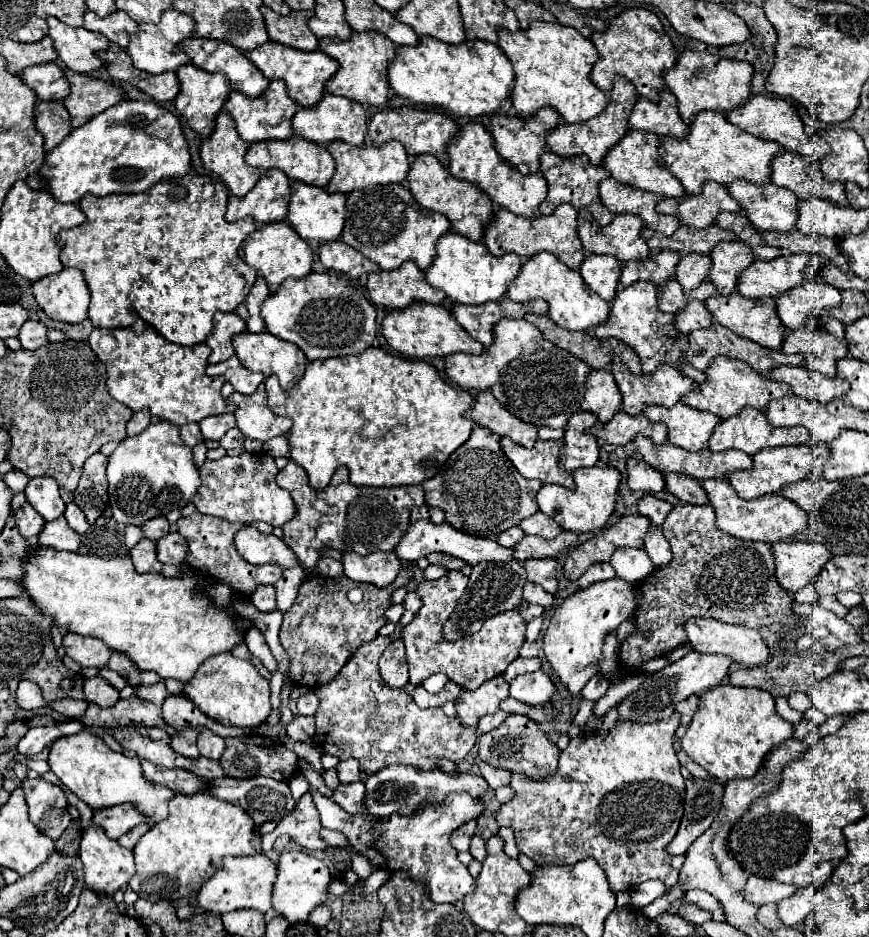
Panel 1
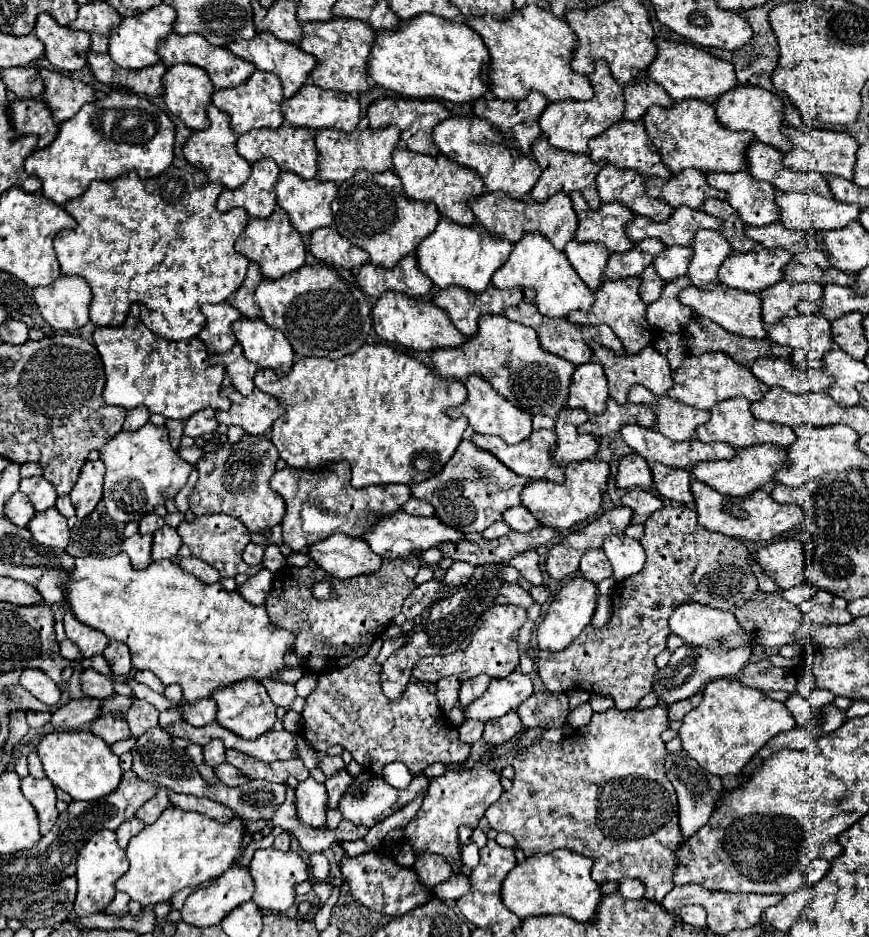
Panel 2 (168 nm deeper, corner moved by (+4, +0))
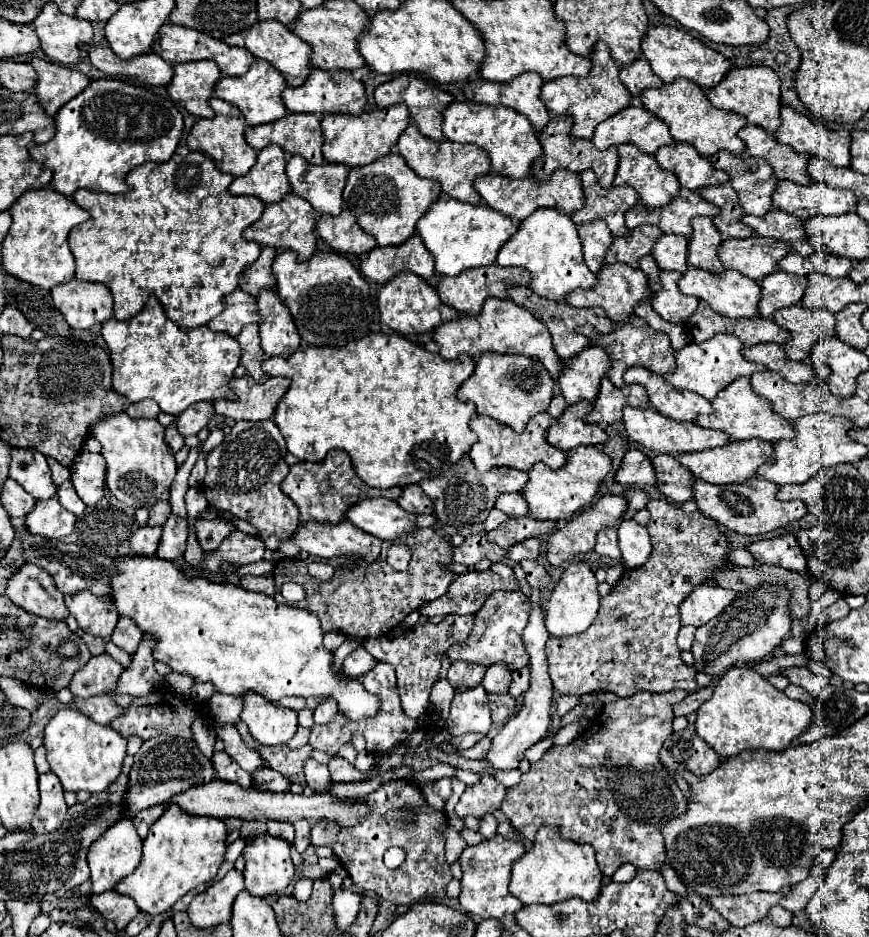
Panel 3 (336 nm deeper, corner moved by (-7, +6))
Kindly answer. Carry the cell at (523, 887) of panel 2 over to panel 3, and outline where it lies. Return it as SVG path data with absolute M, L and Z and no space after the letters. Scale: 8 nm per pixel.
M543 825L539 827L533 847L525 851L523 857L519 857L513 863L513 875L509 883L511 895L521 899L525 905L541 903L541 905L553 905L571 897L581 897L585 901L593 901L599 895L601 889L601 871L595 861L595 851L591 845L581 845L575 841L567 841L559 835L557 827Z

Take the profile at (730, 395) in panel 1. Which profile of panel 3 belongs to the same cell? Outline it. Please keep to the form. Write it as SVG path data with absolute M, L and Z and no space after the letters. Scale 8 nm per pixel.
M731 333L713 335L705 343L689 343L683 349L675 351L677 367L675 367L675 371L665 375L665 381L677 389L695 391L695 393L699 393L711 401L723 387L733 383L737 377L743 377L743 375L749 377L755 371L765 371L765 367L761 363L747 361L741 355L741 347L743 347L743 343Z

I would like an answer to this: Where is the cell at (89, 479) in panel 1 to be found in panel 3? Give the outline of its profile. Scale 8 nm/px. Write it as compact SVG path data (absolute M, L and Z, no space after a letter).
M87 453L75 457L75 467L69 467L71 483L85 505L95 505L105 489L105 459L101 453Z

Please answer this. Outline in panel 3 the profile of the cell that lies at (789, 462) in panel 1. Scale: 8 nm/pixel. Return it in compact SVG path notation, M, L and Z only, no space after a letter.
M751 439L751 441L731 441L723 447L717 449L705 449L705 451L697 451L697 453L681 453L675 459L687 467L697 479L703 479L711 485L727 485L727 483L743 483L751 477L755 477L755 471L759 465L763 465L767 459L771 459L771 443L769 441L759 441L759 439Z

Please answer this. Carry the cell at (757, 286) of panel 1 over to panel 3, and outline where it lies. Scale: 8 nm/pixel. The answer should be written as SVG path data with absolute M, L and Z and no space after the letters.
M747 237L747 239L725 239L719 245L719 259L725 269L735 269L753 281L761 281L765 275L777 271L777 261L787 255L791 247L777 239L767 237Z

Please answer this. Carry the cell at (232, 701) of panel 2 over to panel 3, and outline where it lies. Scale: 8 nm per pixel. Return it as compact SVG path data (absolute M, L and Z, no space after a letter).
M247 693L243 699L245 707L241 719L247 723L249 733L261 745L283 745L291 741L299 727L295 711L277 707L257 693Z

